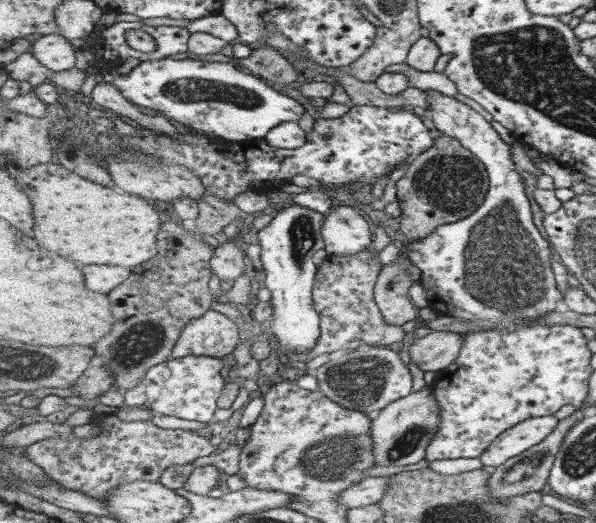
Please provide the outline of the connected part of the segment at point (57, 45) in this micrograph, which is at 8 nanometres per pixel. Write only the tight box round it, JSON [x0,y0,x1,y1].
[31,33,77,71]

